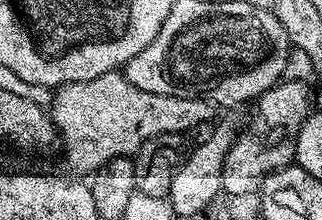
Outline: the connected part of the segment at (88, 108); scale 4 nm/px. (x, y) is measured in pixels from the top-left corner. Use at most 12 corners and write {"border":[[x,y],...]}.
{"border":[[120,71],[52,93],[65,160],[92,174],[159,134],[212,121],[199,96]]}

